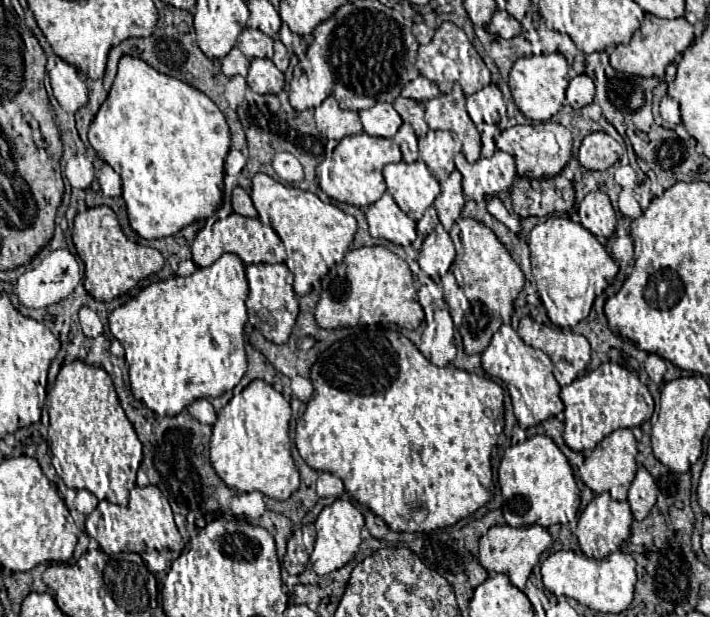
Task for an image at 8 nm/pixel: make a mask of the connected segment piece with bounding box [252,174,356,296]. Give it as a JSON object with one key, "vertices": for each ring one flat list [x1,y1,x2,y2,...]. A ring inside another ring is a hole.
{"vertices":[[256,174,252,178,252,202,256,206,260,222,272,226,284,242,287,253,285,264,294,274,296,296,308,294,314,288,313,284,318,284,320,291,322,277,336,262,342,262,354,240,354,216,344,214,334,204,324,204,312,192,280,184,268,174]]}

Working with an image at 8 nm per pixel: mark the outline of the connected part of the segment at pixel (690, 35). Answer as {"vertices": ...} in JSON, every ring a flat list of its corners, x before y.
{"vertices":[[646,14,642,26,636,30,632,36,630,44,626,46,616,46,614,52,610,54,610,64,612,68,626,72,626,74,636,74,636,76,664,76,666,66,680,54,684,52,694,40,694,28,688,24,686,18,674,18,674,20,662,20,654,14]]}

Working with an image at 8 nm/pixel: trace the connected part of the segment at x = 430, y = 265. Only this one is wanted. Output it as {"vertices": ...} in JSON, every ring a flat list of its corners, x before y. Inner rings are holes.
{"vertices":[[438,224,436,230,426,236,422,250,420,250,418,264,428,276,440,278,448,272,450,264,454,262,454,256,456,256,456,250,454,250,450,236,442,228,442,224]]}

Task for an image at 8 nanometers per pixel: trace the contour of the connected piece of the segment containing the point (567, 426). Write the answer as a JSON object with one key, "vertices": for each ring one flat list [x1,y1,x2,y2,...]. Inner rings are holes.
{"vertices":[[606,362,600,368,588,372,586,376,564,386,560,392,564,402,564,442,574,450,594,450,596,444,618,428,636,428,650,420,654,412,654,400,648,388,620,364]]}

